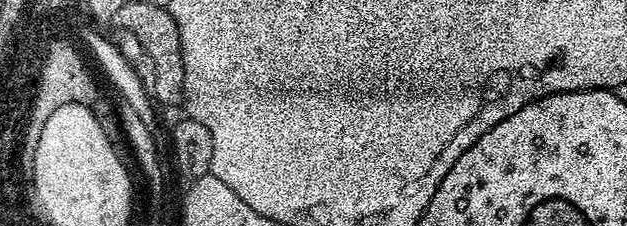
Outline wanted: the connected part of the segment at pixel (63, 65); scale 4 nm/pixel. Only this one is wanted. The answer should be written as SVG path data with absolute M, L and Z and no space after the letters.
M71 40L63 41L57 41L48 48L46 58L43 59L39 70L31 104L20 135L16 167L19 174L21 171L26 179L33 176L36 145L39 144L41 130L44 129L44 124L52 113L56 109L60 109L61 105L84 104L89 106L96 103L100 97L95 77L89 77L86 75L87 71L84 71L85 67L89 65L85 56L83 58L80 55L79 51L70 43Z

